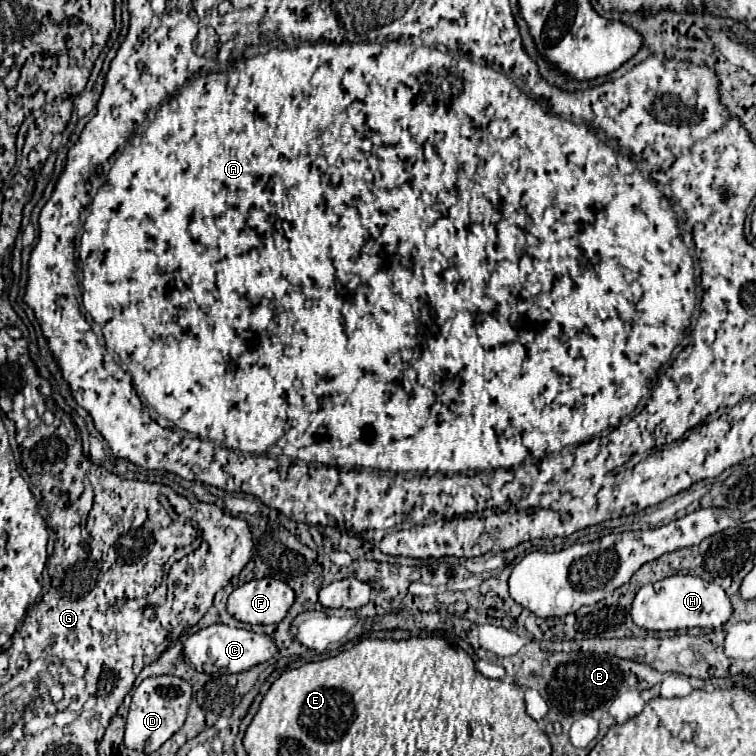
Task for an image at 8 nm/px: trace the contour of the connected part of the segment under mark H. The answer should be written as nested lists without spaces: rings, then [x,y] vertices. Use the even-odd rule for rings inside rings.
[[[669,576],[659,582],[643,586],[631,608],[631,618],[639,628],[665,632],[665,630],[687,630],[687,628],[719,628],[731,616],[731,602],[725,590],[697,576]]]

